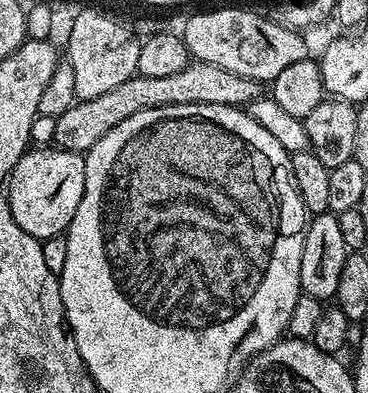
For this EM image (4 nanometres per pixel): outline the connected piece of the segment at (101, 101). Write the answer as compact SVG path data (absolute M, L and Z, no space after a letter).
M188 62L185 69L172 73L169 77L145 77L136 73L129 81L121 81L109 93L101 93L101 97L80 99L65 113L54 116L53 132L55 131L54 146L61 151L77 151L85 153L113 125L121 125L125 117L133 117L133 113L145 109L157 109L161 105L229 105L244 108L254 99L260 98L261 83L249 77L238 76L218 65Z

